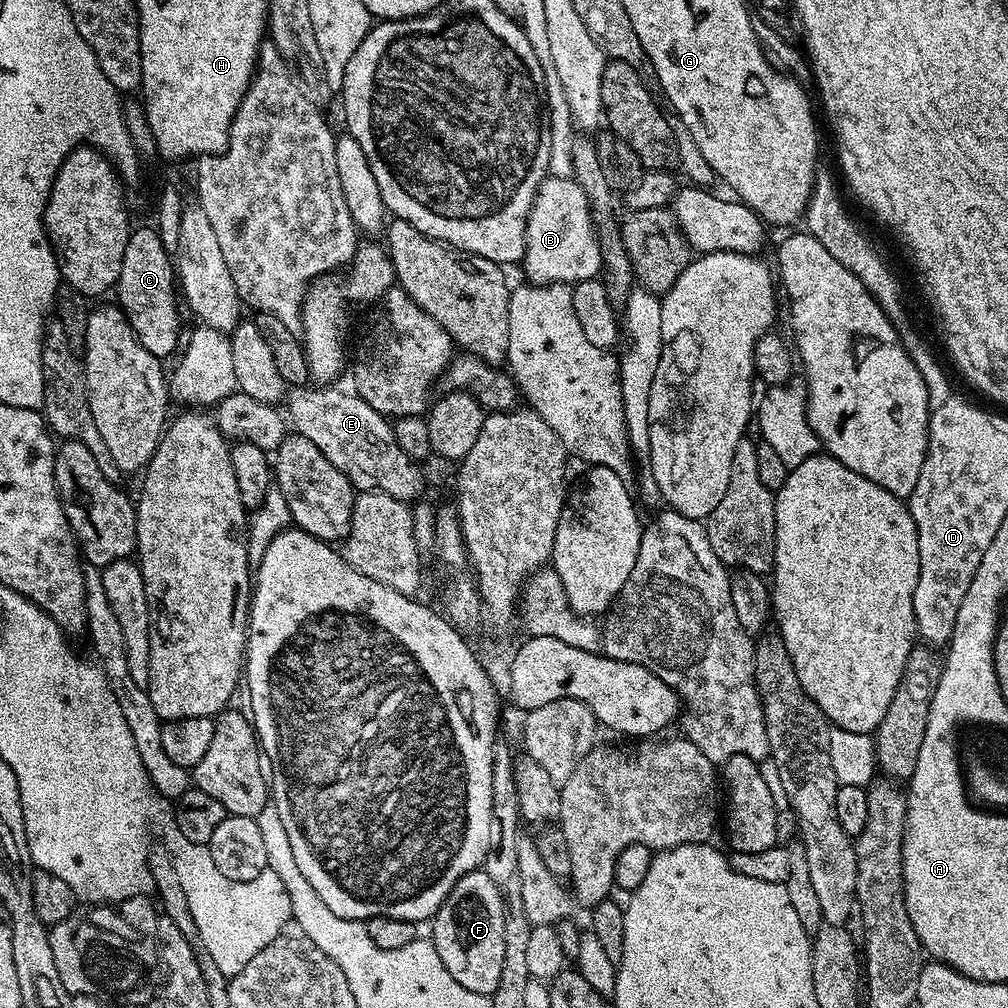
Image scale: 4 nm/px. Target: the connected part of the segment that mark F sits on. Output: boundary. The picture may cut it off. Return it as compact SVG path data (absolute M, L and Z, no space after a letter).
M483 870L463 876L432 917L430 927L432 945L438 950L438 958L442 958L442 966L454 974L454 982L462 982L462 986L466 986L466 990L474 990L474 994L491 997L492 992L498 990L498 978L502 978L502 958L506 954L504 903L498 886L494 886L494 878Z

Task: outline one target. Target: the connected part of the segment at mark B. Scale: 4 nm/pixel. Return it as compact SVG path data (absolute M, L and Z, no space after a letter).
M545 176L543 182L538 186L536 191L536 197L532 202L532 209L528 215L528 225L526 226L526 246L524 247L524 258L522 261L522 269L528 275L526 278L528 284L566 284L569 286L575 286L583 282L583 280L594 280L601 275L604 267L604 249L600 243L600 237L598 235L598 224L594 219L594 213L592 207L588 204L586 194L582 190L582 186L578 186L575 179L567 178L564 176Z

